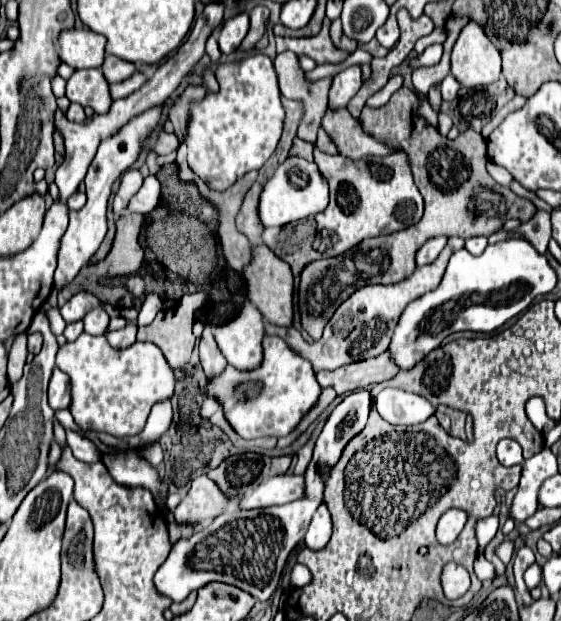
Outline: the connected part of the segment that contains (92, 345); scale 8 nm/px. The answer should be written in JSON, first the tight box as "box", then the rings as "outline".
{"box":[55,332,177,438],"outline":[[[83,332],[75,342],[59,346],[55,364],[71,378],[71,414],[75,422],[119,438],[139,434],[145,428],[151,406],[171,398],[177,384],[171,366],[163,360],[163,352],[151,342],[135,342],[125,350],[113,350],[107,346],[105,336]]]}

